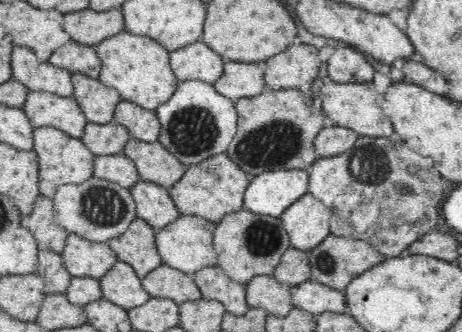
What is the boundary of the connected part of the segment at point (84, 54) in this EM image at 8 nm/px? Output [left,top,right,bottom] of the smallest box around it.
[48,41,102,80]

